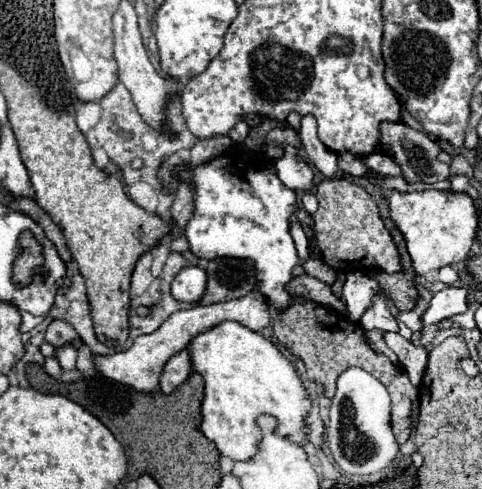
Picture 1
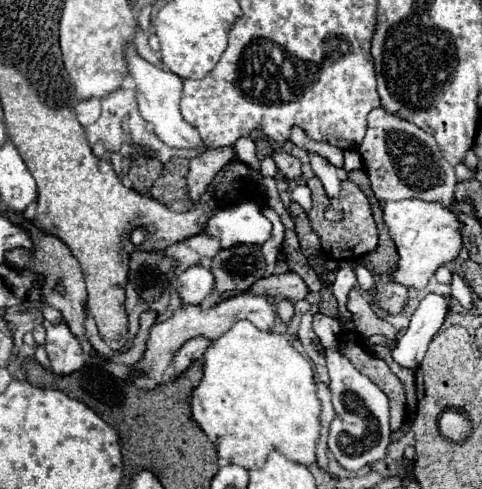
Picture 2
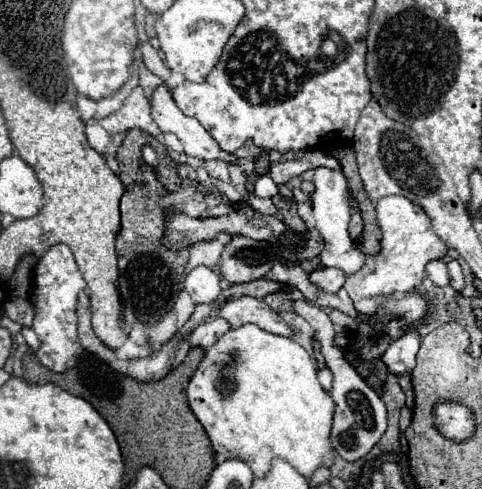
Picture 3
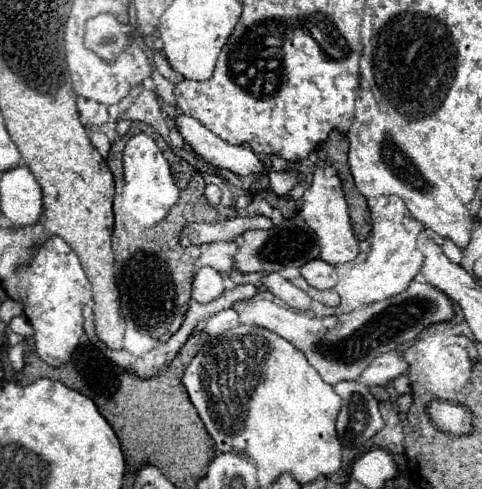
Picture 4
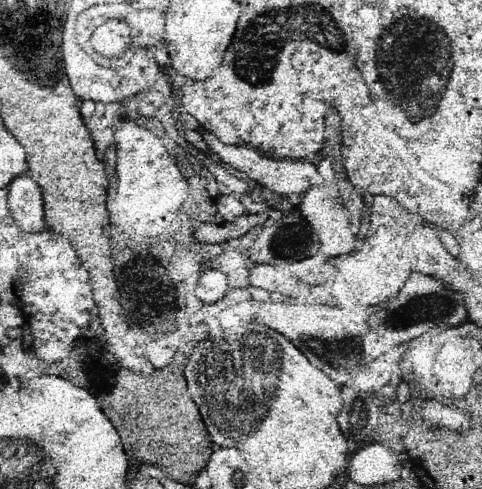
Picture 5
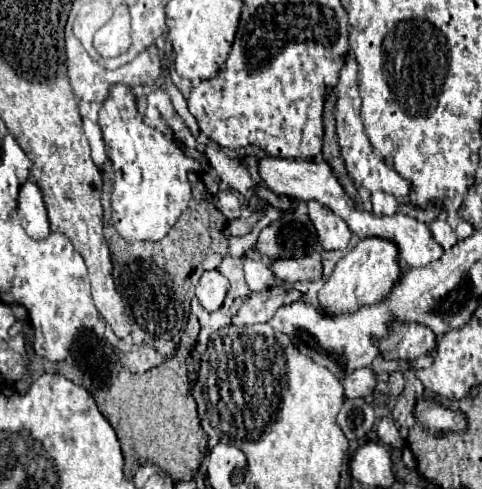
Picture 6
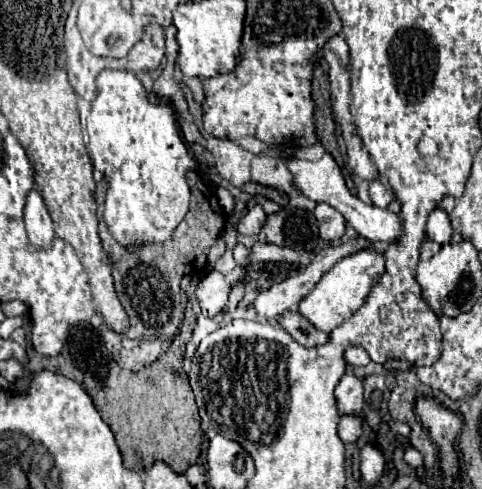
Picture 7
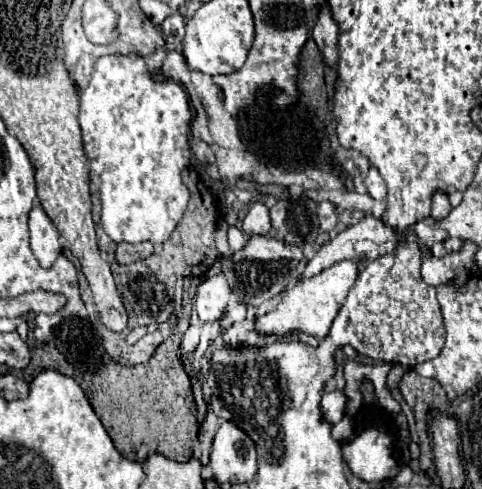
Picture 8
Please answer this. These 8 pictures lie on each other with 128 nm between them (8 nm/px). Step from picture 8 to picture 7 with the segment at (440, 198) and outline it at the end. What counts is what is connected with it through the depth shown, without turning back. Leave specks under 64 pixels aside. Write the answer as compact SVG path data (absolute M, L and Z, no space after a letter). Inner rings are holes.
M434 210L430 216L428 216L428 224L426 224L426 236L438 244L448 244L452 242L452 224L450 224L450 218L444 210Z

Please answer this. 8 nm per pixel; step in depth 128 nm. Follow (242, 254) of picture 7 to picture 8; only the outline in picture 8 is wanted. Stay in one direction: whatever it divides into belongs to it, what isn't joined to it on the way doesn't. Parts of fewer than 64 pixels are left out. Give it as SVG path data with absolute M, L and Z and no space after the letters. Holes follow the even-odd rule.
M230 226L228 228L228 244L230 244L230 250L232 252L240 252L244 246L246 246L246 236L242 230Z

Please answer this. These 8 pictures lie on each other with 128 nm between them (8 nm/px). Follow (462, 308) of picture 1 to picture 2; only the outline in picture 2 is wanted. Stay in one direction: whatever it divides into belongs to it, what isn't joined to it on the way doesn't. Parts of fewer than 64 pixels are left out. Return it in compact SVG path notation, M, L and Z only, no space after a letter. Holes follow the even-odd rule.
M428 294L418 310L412 314L408 330L398 340L398 346L392 350L392 358L410 370L416 370L424 358L428 344L438 334L444 318L448 314L448 300L438 294Z

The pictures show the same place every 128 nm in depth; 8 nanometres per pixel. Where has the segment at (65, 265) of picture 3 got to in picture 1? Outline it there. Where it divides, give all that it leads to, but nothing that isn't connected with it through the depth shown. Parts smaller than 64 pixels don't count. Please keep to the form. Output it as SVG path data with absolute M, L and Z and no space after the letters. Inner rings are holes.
M64 344L56 350L56 358L62 366L62 370L74 370L74 364L76 364L76 350L70 346L70 344Z

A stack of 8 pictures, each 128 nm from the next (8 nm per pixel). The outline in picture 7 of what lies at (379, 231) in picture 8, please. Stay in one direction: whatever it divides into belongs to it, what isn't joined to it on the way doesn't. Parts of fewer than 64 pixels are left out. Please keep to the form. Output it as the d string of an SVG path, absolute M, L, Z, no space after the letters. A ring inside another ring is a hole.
M356 238L356 240L350 240L350 242L346 242L346 244L328 246L328 248L320 250L320 252L316 254L316 258L312 260L312 264L310 264L304 272L294 274L294 276L290 276L290 278L286 278L286 280L282 280L282 282L270 286L268 290L262 290L262 292L256 296L256 300L254 300L254 310L256 310L260 316L264 316L264 318L274 318L274 316L284 314L284 312L288 312L288 310L296 310L296 306L310 294L310 290L318 284L318 280L324 276L324 272L328 272L328 270L332 268L332 264L336 264L338 260L342 260L344 256L348 256L348 254L360 250L360 248L372 248L372 246L374 246L374 244L368 244L368 240L364 240L364 238Z

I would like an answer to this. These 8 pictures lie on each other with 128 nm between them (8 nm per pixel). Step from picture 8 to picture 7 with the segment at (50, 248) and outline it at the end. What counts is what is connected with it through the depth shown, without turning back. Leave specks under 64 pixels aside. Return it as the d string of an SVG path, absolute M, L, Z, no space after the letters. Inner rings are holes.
M30 190L26 196L24 222L26 222L28 238L36 248L48 248L48 244L52 244L52 240L54 240L52 218L50 218L46 204L38 190Z

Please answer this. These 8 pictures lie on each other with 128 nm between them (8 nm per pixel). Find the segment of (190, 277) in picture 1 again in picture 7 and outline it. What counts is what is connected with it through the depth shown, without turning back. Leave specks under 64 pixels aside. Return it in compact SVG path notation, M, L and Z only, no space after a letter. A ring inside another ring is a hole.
M212 270L208 276L202 278L202 282L196 288L196 298L200 302L204 316L216 316L224 310L230 294L230 284L224 274Z

